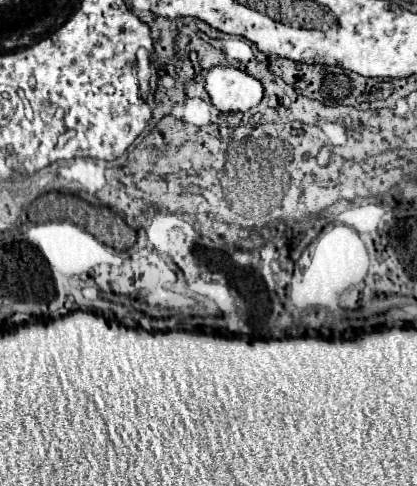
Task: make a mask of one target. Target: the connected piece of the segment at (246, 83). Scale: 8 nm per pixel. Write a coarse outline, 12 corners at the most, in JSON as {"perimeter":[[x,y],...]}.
{"perimeter":[[211,68],[205,90],[223,114],[263,98],[261,82],[237,68]]}

